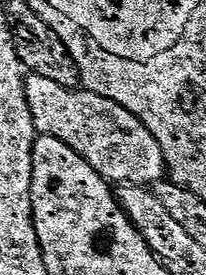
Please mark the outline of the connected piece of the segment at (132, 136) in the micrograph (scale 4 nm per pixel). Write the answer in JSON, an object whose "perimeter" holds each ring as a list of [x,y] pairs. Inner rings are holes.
{"perimeter":[[[27,73],[26,95],[39,134],[68,144],[72,152],[88,160],[88,164],[92,164],[107,182],[153,187],[155,182],[167,177],[164,152],[160,152],[156,136],[152,136],[152,132],[148,132],[128,108],[104,96],[96,96],[91,90],[64,88],[64,84],[55,84],[39,74]]]}

